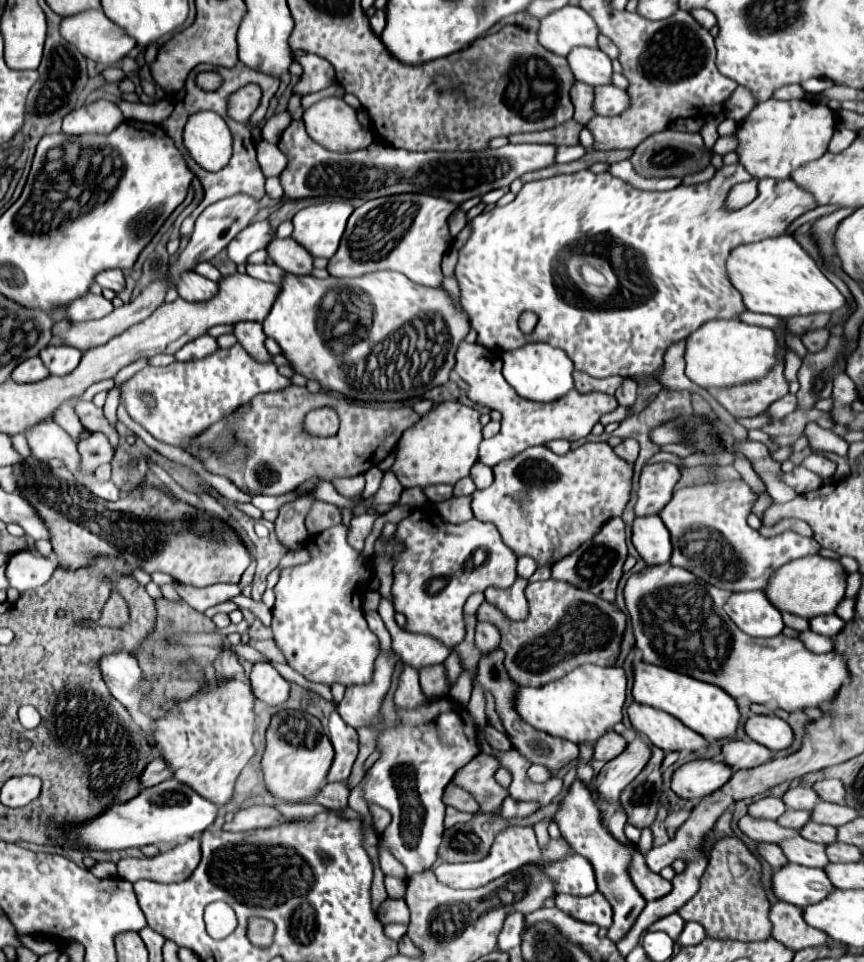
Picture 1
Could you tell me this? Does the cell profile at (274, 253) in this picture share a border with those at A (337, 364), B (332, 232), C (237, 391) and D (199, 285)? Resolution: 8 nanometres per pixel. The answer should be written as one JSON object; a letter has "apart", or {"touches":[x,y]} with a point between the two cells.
{"A":{"touches":[297,275]},"B":{"touches":[302,246]},"C":"apart","D":"apart"}

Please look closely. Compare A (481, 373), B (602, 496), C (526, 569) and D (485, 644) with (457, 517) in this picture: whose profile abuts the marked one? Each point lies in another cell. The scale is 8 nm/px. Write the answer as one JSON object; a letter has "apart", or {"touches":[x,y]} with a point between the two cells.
{"A":"apart","B":{"touches":[471,506]},"C":"apart","D":"apart"}

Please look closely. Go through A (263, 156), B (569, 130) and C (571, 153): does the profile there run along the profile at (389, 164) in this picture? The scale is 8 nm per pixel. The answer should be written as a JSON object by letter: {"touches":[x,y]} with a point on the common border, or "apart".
{"A":{"touches":[285,156]},"B":{"touches":[534,143]},"C":{"touches":[556,154]}}

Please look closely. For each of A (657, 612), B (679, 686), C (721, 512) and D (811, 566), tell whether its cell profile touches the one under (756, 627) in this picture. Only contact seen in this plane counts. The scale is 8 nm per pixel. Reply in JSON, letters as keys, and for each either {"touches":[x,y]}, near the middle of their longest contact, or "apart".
{"A":{"touches":[740,628]},"B":"apart","C":{"touches":[747,590]},"D":{"touches":[771,603]}}

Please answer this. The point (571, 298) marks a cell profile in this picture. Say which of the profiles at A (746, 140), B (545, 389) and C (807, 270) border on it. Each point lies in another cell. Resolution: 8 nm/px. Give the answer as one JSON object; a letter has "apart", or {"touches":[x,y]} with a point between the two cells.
{"A":{"touches":[774,177]},"B":{"touches":[546,343]},"C":{"touches":[728,256]}}

